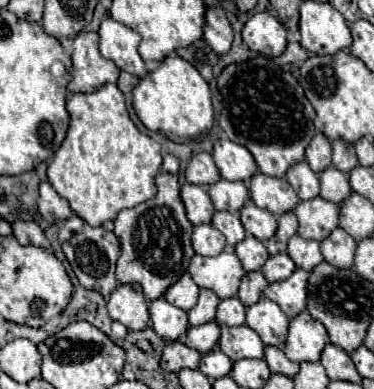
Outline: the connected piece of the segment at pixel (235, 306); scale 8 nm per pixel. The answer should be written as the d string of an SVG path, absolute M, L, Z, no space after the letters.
M237 297L221 299L217 307L217 325L243 325L245 323L245 307Z

